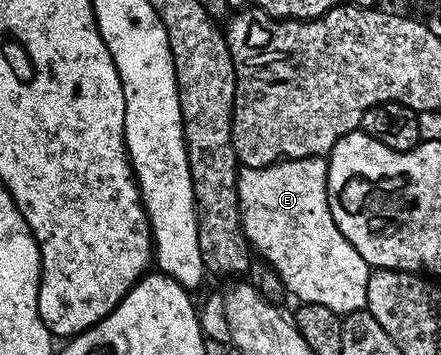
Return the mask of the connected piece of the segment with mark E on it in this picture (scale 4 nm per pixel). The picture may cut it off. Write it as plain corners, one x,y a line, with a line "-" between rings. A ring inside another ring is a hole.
310,156
309,158
301,158
300,160
279,160
276,164
270,164
264,168
240,167
237,194
239,195
239,213
241,214
241,222
243,223
243,233
247,236
248,244
257,253
258,259
262,263
268,264
273,270
277,270
281,282
286,286
288,293
292,297
296,296
296,301
304,304
329,306
329,310
340,314
348,314
366,309
367,287
369,286
369,278
373,269
370,264
365,262
365,258
361,258
361,254
357,254
357,250
347,241
345,234
341,234
341,230
329,210
329,198
327,197
327,160
324,157

